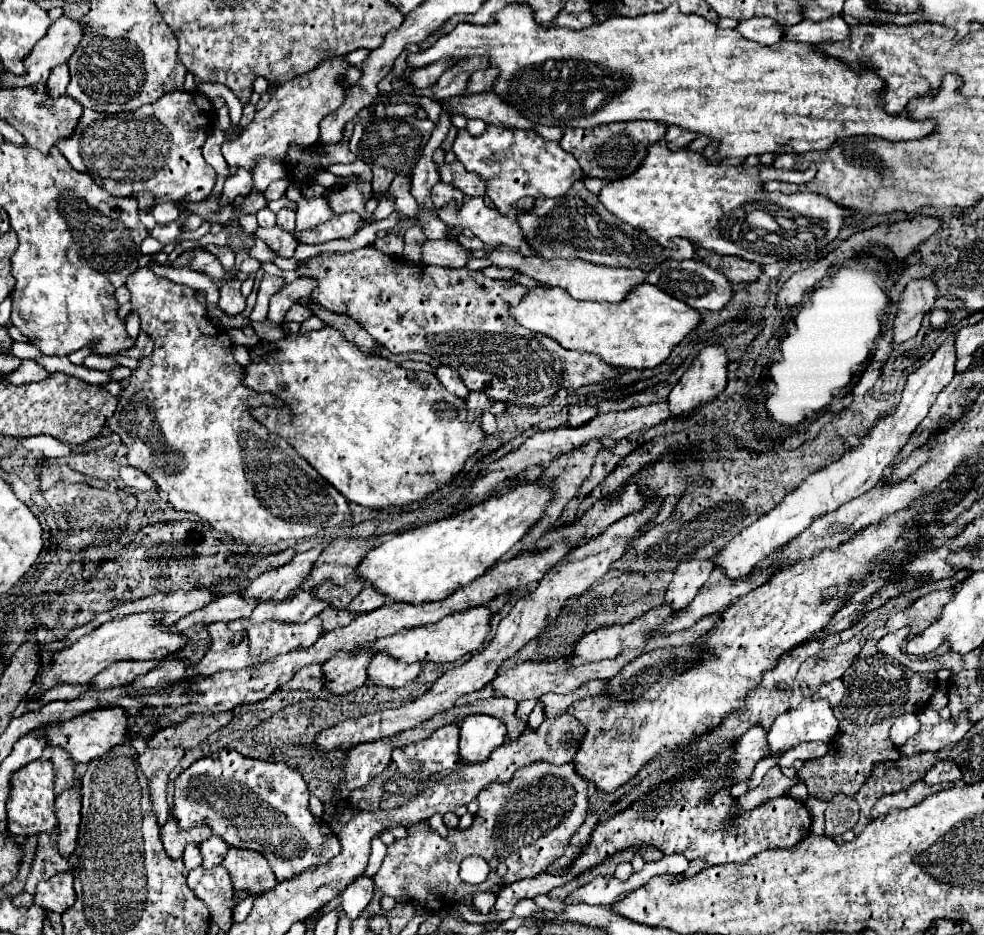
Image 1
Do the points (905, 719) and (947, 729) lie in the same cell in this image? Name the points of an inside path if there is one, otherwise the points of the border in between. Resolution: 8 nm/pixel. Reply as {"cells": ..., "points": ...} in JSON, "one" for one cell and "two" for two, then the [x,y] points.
{"cells":"two","points":[[900,747],[902,747],[910,738],[913,738],[920,731],[921,726]]}

